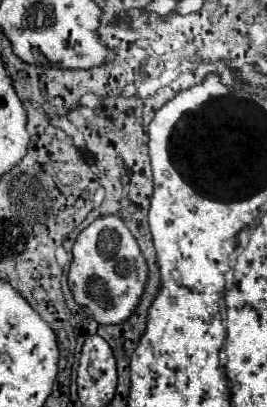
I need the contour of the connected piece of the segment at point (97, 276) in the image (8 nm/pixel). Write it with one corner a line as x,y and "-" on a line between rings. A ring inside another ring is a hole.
103,215
95,219
91,225
87,225
75,239
67,283
77,305
97,323
111,325
125,321
139,303
145,281
147,281
145,259
139,251
135,237
125,227
121,217

